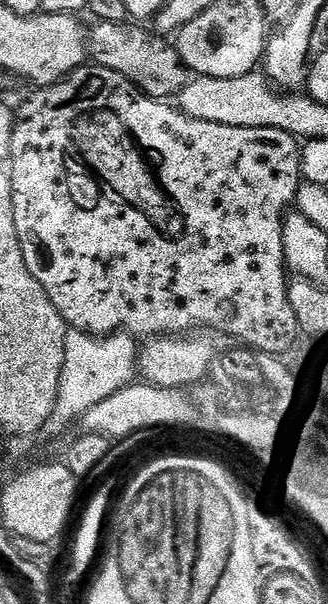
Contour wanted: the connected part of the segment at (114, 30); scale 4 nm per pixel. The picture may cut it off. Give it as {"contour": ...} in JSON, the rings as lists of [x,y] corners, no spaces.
{"contour":[[[100,20],[94,26],[96,28],[92,27],[89,32],[89,56],[98,67],[108,68],[121,74],[129,82],[138,86],[140,92],[160,102],[178,97],[179,91],[187,85],[188,70],[179,56],[178,47],[172,41],[171,44],[167,41],[170,39],[154,31],[146,32],[143,29],[146,27],[136,26],[131,22],[114,24]]]}

